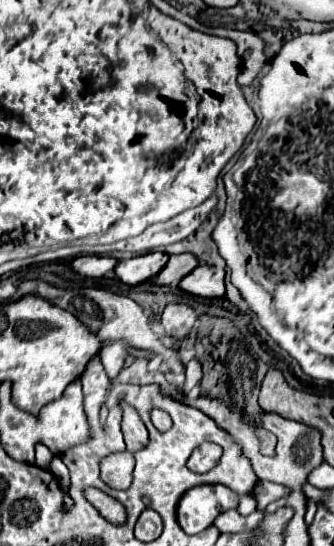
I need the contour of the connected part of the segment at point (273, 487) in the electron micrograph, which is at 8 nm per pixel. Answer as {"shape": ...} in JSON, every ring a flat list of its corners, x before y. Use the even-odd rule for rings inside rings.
{"shape":[[258,481,258,511,262,511,268,503,272,503,274,499,280,499,280,497,286,497,290,491,286,487,280,487,278,483,270,483,270,481]]}

